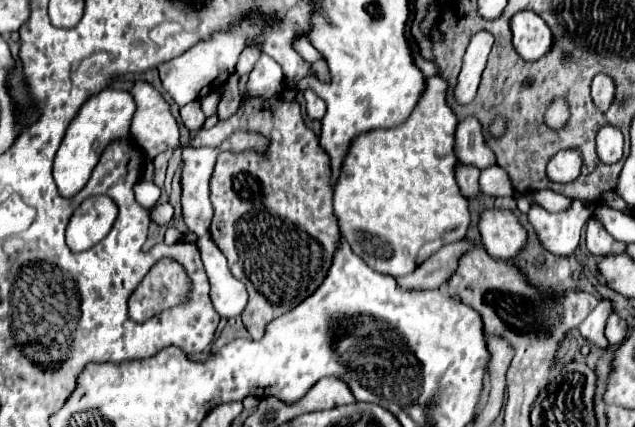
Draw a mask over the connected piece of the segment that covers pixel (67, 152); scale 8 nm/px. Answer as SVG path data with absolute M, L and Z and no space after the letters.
M103 89L95 95L91 95L79 107L77 115L73 117L73 121L67 127L67 133L61 141L61 147L55 155L55 165L53 165L53 179L63 197L73 197L85 187L87 179L91 177L93 167L99 161L103 147L109 141L113 141L117 137L131 139L129 123L131 123L133 113L135 113L135 103L133 103L131 93L117 91L117 89Z

